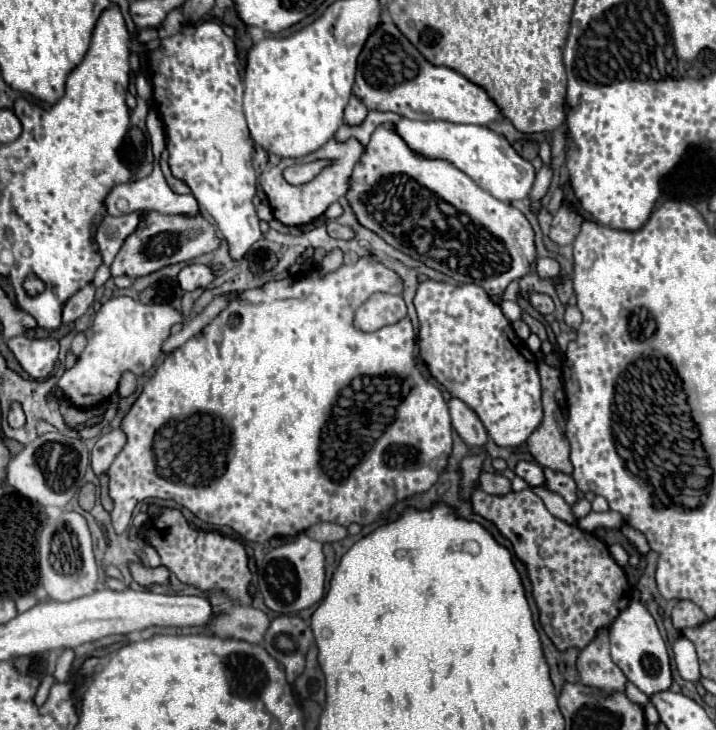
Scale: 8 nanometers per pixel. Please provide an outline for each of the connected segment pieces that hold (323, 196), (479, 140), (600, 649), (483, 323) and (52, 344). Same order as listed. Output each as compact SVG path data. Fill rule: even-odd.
M355 138L347 140L345 144L339 144L339 142L335 142L335 140L329 140L323 148L315 150L315 152L311 152L311 154L299 158L299 160L285 158L285 160L281 160L277 166L265 170L265 172L259 176L259 184L261 184L263 192L267 194L269 206L271 206L271 210L273 210L273 216L275 216L281 224L285 224L285 226L303 226L303 224L309 224L309 222L317 220L319 216L323 216L325 210L327 210L333 202L337 202L341 196L345 196L345 194L347 194L347 188L351 188L351 184L349 184L351 172L353 172L353 166L357 164L361 152L363 152L363 148L361 148L361 144L359 144ZM325 154L337 154L337 162L335 162L333 166L325 168L325 170L323 170L317 178L313 178L311 182L301 184L301 186L291 186L291 184L287 184L287 182L283 180L283 176L281 176L283 168L287 168L287 166L291 166L291 164L297 164L297 162L301 162L301 160L303 160L303 164L305 164L305 162L313 162L313 160L317 160L317 158L325 158Z
M401 118L395 122L395 132L405 140L405 144L431 160L447 160L461 172L465 172L471 180L475 180L483 190L487 190L491 196L503 202L523 200L535 180L535 170L531 162L523 160L513 146L493 130L485 126L473 126L473 124L451 124L443 120L433 122L419 122Z
M599 630L595 640L579 654L577 670L585 686L595 686L607 692L611 690L623 692L623 686L627 682L625 674L611 660L607 630Z
M425 280L415 294L415 310L419 316L417 358L427 364L431 376L443 384L453 398L463 400L483 422L489 438L497 446L519 446L541 424L541 386L537 374L537 358L527 344L515 334L511 322L501 312L499 304L477 284L453 286L439 280Z
M11 338L9 350L31 378L47 378L55 366L59 354L59 342L55 338Z

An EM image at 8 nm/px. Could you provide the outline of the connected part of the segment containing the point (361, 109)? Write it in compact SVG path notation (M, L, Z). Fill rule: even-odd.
M351 96L349 104L347 104L347 108L345 108L345 122L347 122L349 126L359 126L359 124L363 124L365 118L367 118L367 108L365 108L365 104L363 104L359 98Z

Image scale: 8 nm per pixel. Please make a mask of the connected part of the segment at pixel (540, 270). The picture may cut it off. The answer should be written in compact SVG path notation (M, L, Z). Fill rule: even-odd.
M539 258L537 260L537 276L541 280L553 280L561 272L561 266L555 258Z

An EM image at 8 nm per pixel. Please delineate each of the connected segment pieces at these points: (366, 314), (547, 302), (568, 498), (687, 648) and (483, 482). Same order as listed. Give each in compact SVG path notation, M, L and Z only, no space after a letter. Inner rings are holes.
M377 292L355 312L355 328L363 332L375 332L383 326L403 320L405 316L407 308L401 296Z
M531 292L531 294L527 296L527 300L529 300L529 304L531 304L537 312L541 312L541 314L549 314L549 312L553 312L553 310L551 310L553 300L551 300L547 294L537 294L537 292Z
M545 468L545 478L547 478L547 490L561 494L565 498L565 502L571 506L577 502L577 488L569 474Z
M680 635L673 643L673 656L677 662L677 670L683 680L697 682L699 680L699 662L695 654L695 646L685 636Z
M481 472L481 478L479 478L479 488L487 494L497 494L497 496L503 496L503 494L509 494L511 492L511 482L501 476L501 474L489 474L489 472Z

